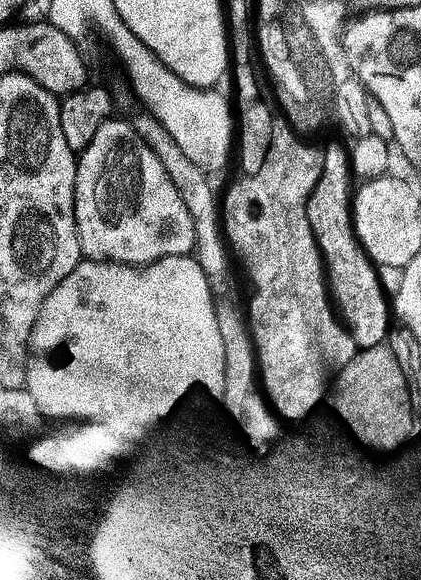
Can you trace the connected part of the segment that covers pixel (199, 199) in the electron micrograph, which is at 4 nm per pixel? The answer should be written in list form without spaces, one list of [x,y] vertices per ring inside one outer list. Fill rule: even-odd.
[[[146,117],[146,119],[136,120],[137,132],[140,133],[141,139],[155,153],[155,157],[159,157],[159,161],[163,161],[163,169],[167,169],[167,173],[171,177],[171,181],[175,181],[175,189],[179,189],[179,197],[183,197],[183,203],[191,213],[192,220],[195,221],[196,245],[195,258],[200,267],[204,270],[210,281],[210,286],[220,289],[225,283],[224,274],[227,271],[229,261],[229,251],[223,236],[221,226],[221,217],[219,214],[219,195],[213,192],[214,184],[205,175],[198,165],[190,160],[183,153],[183,149],[175,143],[175,139],[171,137],[171,133],[164,128],[157,119]]]

